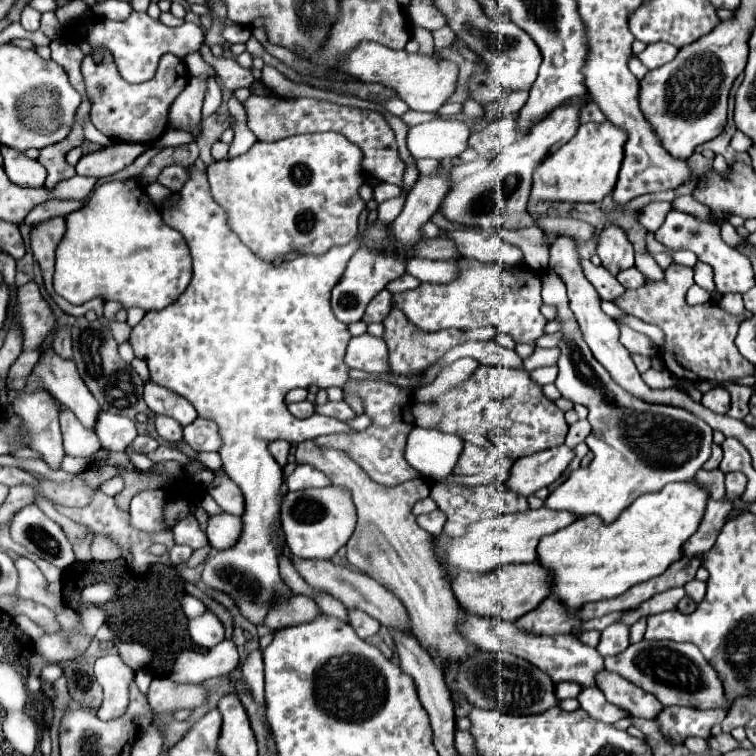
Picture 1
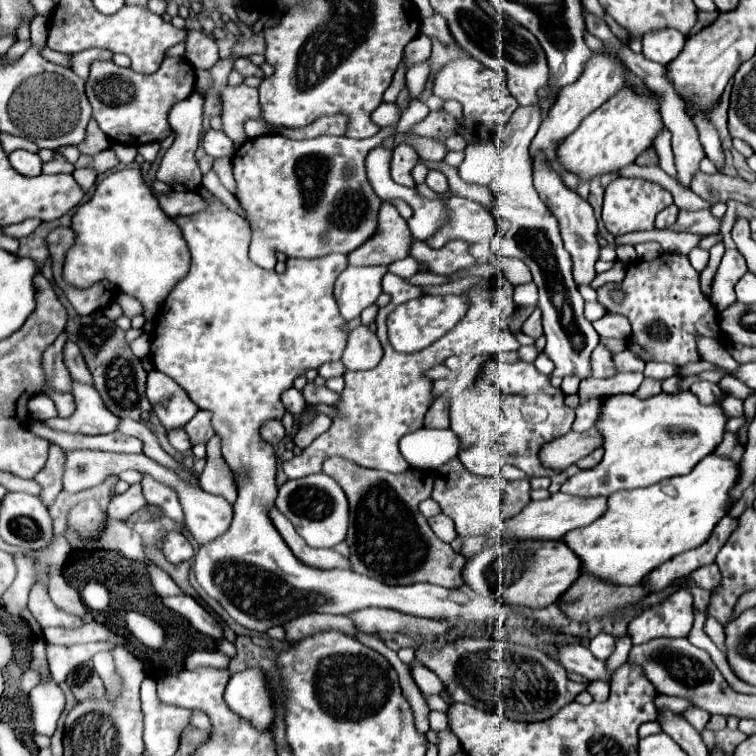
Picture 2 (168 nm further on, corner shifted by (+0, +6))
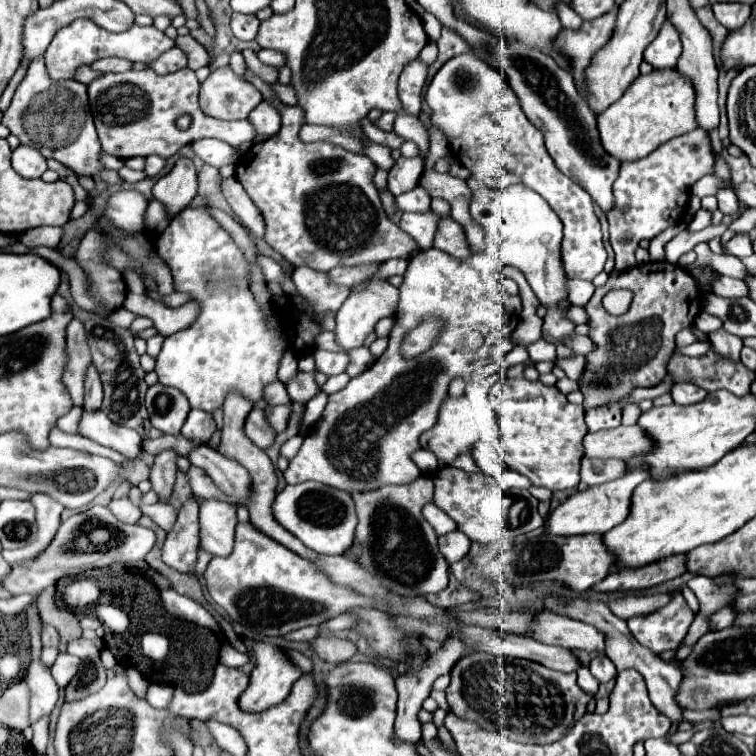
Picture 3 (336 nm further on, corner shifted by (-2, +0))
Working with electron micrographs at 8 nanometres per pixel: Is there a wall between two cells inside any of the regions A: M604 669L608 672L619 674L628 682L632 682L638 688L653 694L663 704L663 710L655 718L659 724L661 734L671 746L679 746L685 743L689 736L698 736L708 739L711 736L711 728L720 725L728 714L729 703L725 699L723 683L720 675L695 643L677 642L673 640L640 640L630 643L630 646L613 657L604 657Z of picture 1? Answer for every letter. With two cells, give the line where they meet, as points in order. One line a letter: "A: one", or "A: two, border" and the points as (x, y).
A: two, border (663, 707), (665, 705), (682, 705), (697, 708), (727, 708)

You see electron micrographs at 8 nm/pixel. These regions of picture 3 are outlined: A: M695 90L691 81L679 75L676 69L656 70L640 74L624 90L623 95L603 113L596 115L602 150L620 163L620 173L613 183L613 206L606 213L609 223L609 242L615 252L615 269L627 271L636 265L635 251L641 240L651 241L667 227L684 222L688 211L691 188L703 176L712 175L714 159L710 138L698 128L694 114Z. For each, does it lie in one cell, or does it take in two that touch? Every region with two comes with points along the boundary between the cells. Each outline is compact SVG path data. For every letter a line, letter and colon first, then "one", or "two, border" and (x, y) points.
A: two, border (697, 127), (664, 141), (644, 157), (620, 163)

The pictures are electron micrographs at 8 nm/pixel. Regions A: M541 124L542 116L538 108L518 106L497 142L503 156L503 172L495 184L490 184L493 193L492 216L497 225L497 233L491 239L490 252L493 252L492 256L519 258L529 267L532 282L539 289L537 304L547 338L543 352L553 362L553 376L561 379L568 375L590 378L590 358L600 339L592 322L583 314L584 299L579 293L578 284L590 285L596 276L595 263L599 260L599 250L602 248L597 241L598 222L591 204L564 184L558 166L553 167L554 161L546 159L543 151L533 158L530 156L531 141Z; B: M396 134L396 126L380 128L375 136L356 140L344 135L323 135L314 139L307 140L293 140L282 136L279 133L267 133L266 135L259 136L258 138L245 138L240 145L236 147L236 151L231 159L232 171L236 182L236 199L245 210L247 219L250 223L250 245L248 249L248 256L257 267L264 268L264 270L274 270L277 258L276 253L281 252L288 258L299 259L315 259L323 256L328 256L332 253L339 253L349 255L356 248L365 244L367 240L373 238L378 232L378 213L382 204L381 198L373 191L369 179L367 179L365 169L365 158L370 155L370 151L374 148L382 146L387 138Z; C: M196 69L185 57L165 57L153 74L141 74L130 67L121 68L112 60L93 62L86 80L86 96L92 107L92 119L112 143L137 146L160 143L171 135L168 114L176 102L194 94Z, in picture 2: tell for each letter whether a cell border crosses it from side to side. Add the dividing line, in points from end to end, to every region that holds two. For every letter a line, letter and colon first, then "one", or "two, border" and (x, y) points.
A: two, border (533, 158), (532, 184), (556, 218), (560, 237), (571, 259), (573, 281), (577, 285)
B: one
C: one

